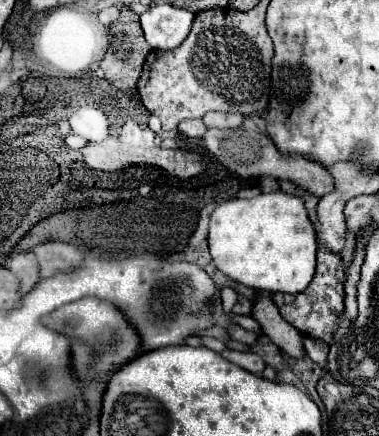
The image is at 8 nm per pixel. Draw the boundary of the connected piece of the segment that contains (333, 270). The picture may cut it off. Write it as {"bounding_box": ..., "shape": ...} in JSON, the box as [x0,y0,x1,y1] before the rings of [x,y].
{"bounding_box":[273,246,345,346],"shape":[[[325,246],[317,252],[317,274],[313,282],[307,286],[307,290],[299,294],[273,294],[273,302],[277,302],[277,308],[281,316],[293,324],[303,336],[323,340],[329,346],[333,344],[333,334],[339,328],[339,316],[343,312],[343,282],[345,282],[345,266],[343,258]]]}

